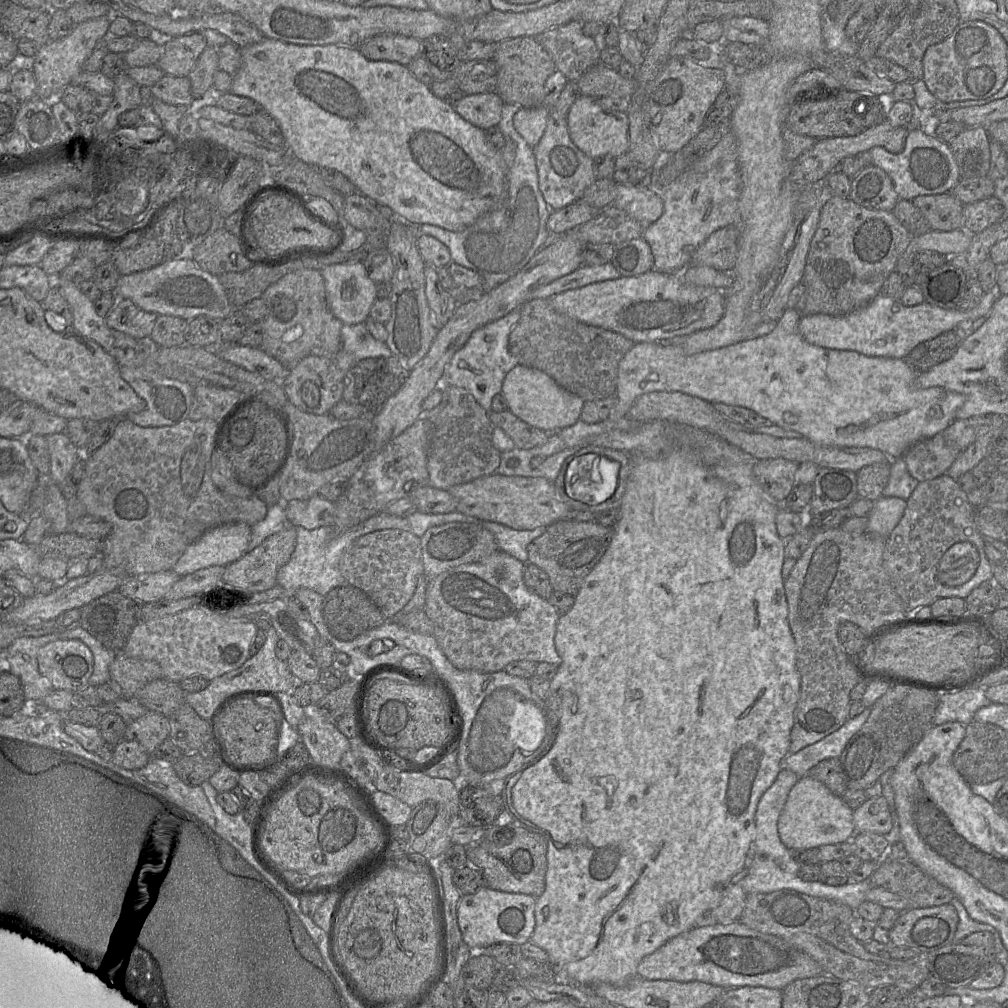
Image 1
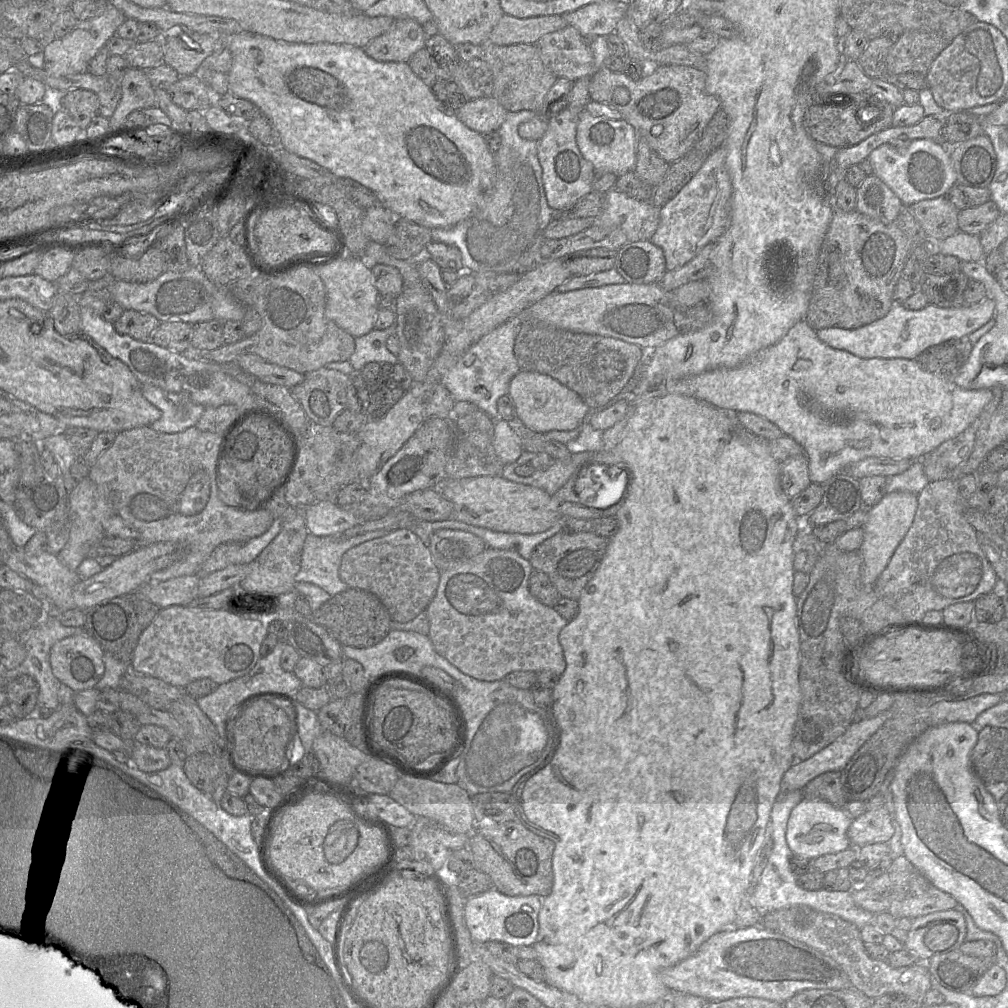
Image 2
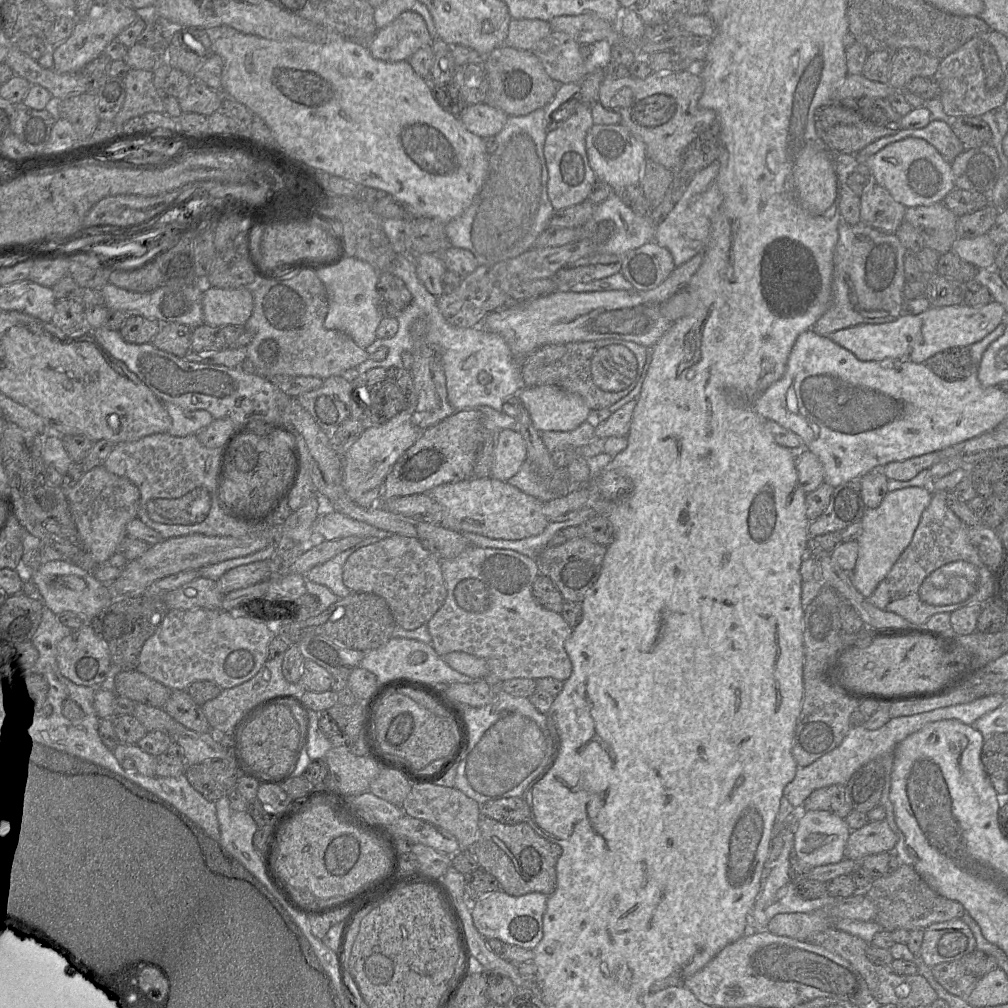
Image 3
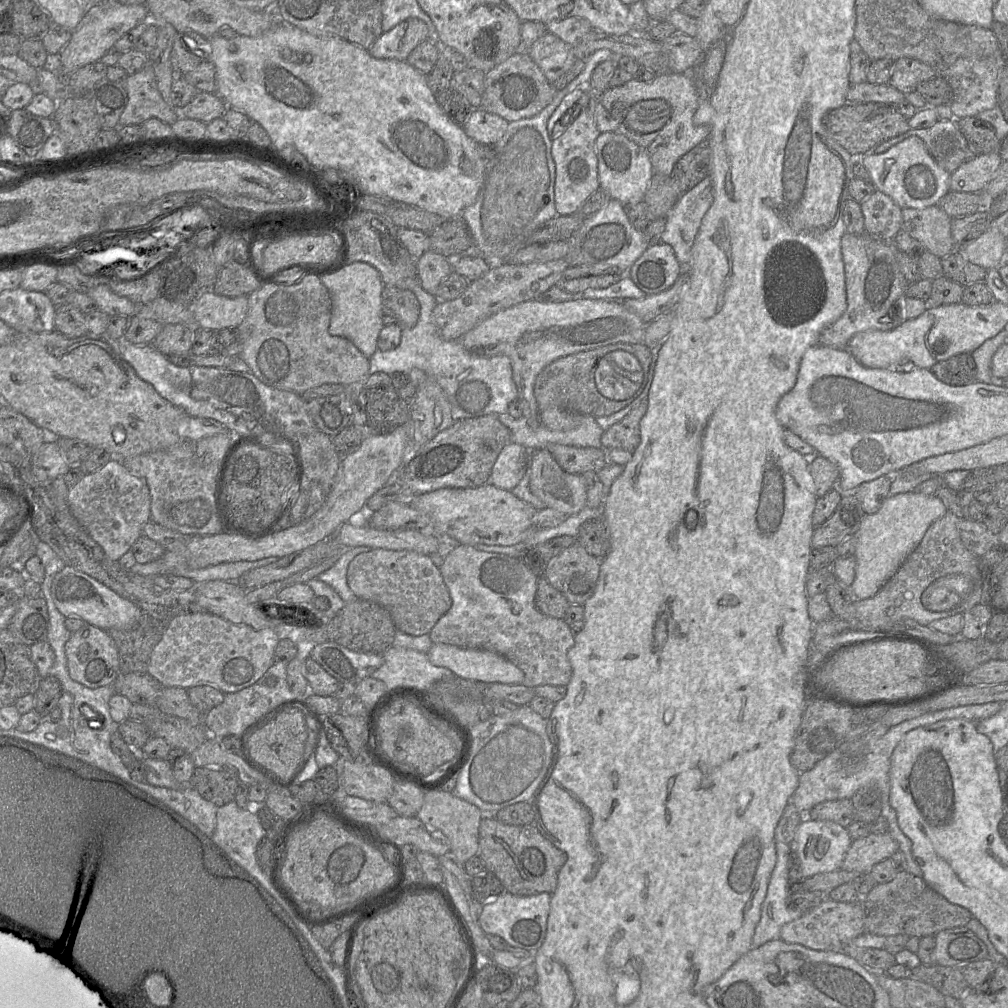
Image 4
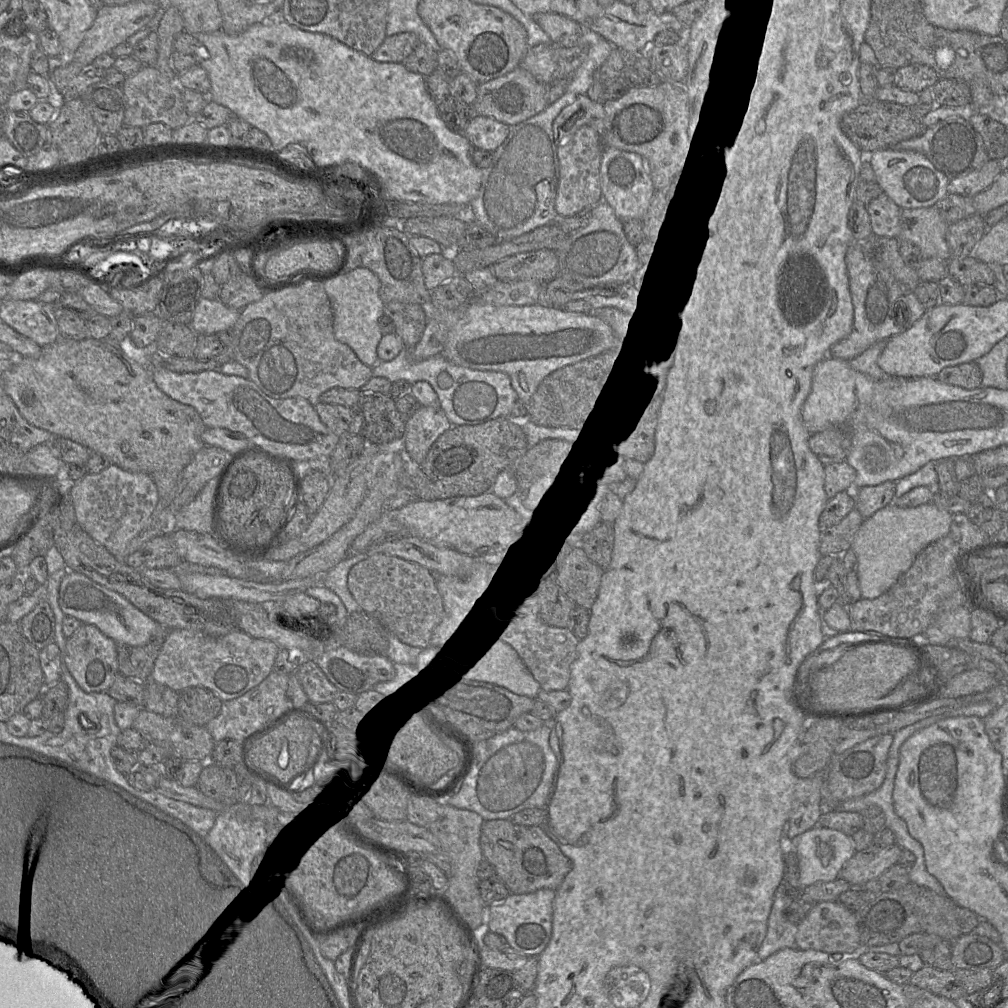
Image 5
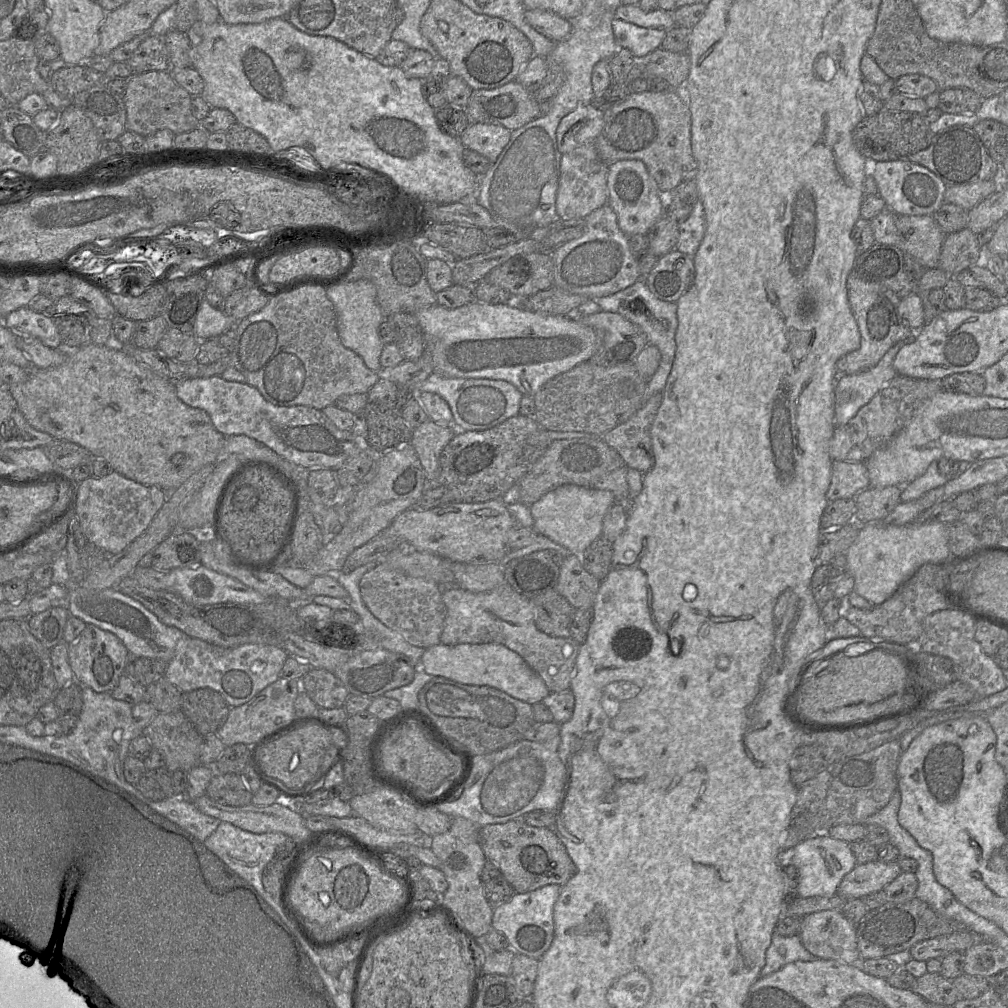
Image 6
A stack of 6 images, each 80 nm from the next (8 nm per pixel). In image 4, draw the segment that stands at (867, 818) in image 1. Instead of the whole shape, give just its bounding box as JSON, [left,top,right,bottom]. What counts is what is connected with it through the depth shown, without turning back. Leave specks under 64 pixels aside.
[840,832,898,873]

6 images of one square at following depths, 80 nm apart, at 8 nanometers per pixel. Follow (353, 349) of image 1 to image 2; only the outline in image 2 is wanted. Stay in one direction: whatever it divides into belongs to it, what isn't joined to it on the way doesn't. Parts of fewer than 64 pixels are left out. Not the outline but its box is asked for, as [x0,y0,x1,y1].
[349,324,398,372]

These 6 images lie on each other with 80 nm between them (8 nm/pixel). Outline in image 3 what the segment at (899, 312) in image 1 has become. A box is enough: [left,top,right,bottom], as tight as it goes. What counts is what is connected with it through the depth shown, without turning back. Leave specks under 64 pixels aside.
[829,299,1007,363]

